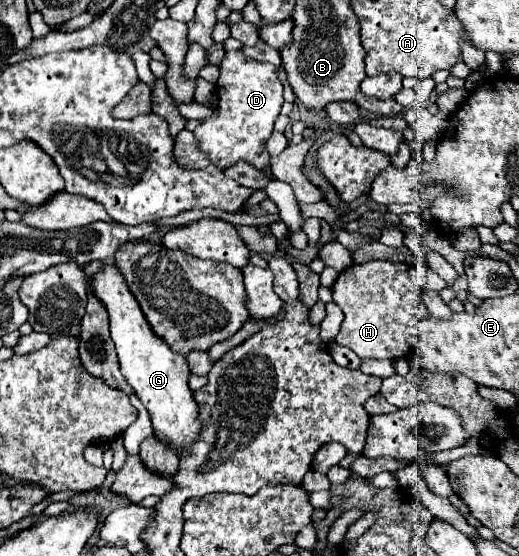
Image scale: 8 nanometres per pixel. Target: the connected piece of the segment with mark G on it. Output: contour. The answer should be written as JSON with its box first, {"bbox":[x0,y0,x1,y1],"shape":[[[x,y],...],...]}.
{"bbox":[91,265,199,451],"shape":[[[105,265],[103,269],[99,269],[99,273],[95,273],[91,279],[91,289],[93,295],[99,301],[103,301],[109,313],[111,339],[119,355],[121,373],[135,389],[141,403],[147,407],[155,435],[161,441],[175,445],[177,451],[183,451],[183,447],[191,445],[191,441],[195,441],[195,437],[199,435],[197,405],[187,385],[189,365],[185,357],[171,353],[171,349],[167,349],[167,343],[159,341],[155,333],[151,333],[151,327],[147,325],[147,319],[143,317],[139,303],[135,301],[121,271],[115,265]]]}

